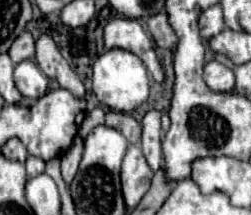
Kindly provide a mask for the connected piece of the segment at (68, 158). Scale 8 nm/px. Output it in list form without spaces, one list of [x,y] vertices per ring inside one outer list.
[[[75,136],[71,148],[61,156],[61,172],[63,172],[63,178],[67,180],[67,184],[71,184],[73,176],[75,176],[75,172],[79,168],[81,154],[83,154],[83,138]]]

